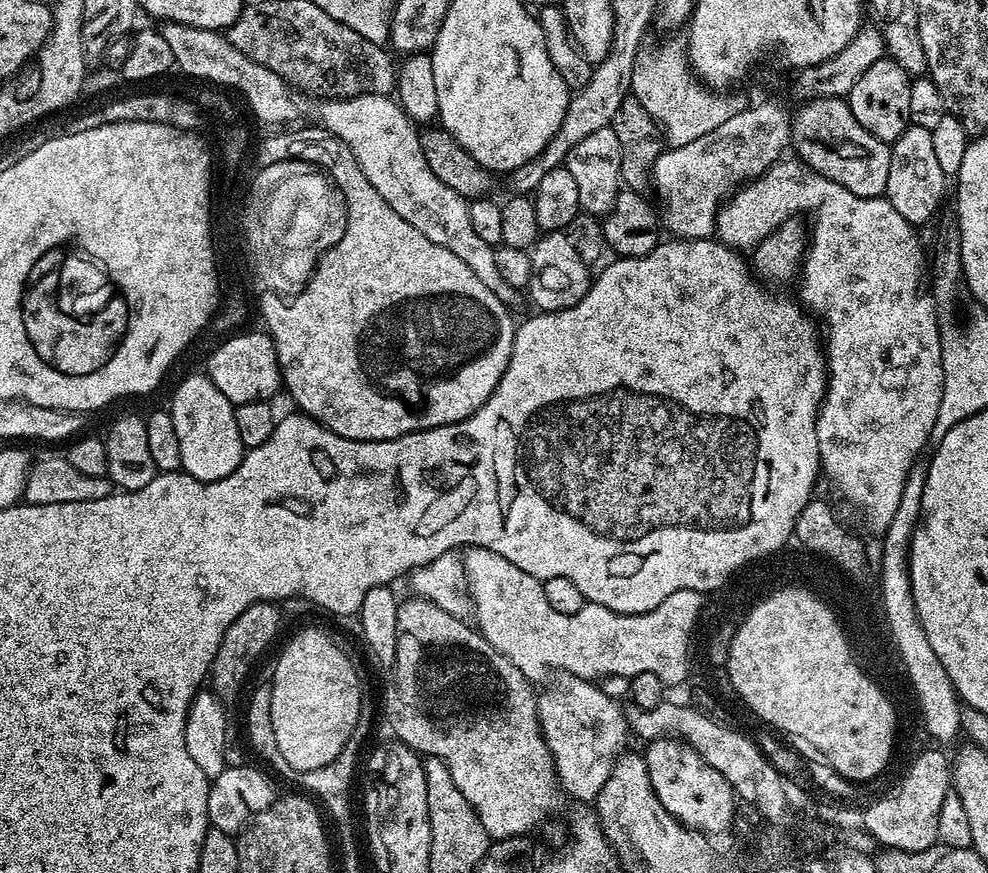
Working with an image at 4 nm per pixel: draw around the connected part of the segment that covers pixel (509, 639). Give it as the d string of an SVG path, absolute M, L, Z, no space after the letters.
M485 548L463 549L464 573L468 579L468 594L472 602L475 627L494 650L501 652L530 682L537 682L544 676L547 668L557 668L560 674L576 676L580 680L595 681L606 676L632 677L634 674L649 672L658 674L666 686L680 684L688 676L688 639L692 627L700 616L700 607L705 597L687 588L678 590L666 598L654 610L625 616L601 604L585 603L578 614L558 614L550 602L546 602L543 583L535 580L526 570L518 570L514 562L506 562L502 554L494 554Z

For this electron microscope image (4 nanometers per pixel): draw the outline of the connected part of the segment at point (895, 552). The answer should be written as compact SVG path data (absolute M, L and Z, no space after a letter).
M921 454L910 466L910 474L906 476L906 486L902 486L902 502L898 502L898 510L894 510L894 518L890 518L890 526L882 534L884 549L880 552L878 587L881 611L890 620L892 632L902 650L901 654L904 654L904 659L908 662L912 686L922 700L921 714L923 714L925 728L933 741L938 740L937 743L943 744L942 742L950 742L956 736L959 737L962 704L956 693L956 687L950 682L949 674L943 669L942 662L934 654L930 642L926 639L926 632L922 629L921 620L918 618L917 607L914 606L908 570L908 547L912 544L912 535L920 520L922 490L926 490L928 461L929 457Z

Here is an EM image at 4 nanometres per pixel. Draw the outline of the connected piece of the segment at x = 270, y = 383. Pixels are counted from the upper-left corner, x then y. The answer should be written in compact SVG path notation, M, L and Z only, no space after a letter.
M264 330L244 332L241 336L232 336L222 341L208 360L206 375L234 406L255 400L271 401L272 395L282 388L280 363L272 345L272 337Z

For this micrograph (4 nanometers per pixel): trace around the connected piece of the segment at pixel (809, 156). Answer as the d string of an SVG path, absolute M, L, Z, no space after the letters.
M817 96L815 100L807 101L797 112L794 112L794 119L792 120L792 143L791 147L796 148L795 155L799 159L803 160L809 168L814 169L814 171L820 176L825 176L830 178L834 182L838 182L838 186L842 186L846 190L850 190L850 194L858 194L862 198L874 198L875 196L884 196L886 193L886 177L890 174L890 154L892 153L889 141L879 140L874 134L870 134L870 130L866 130L862 126L862 122L858 122L858 118L854 118L854 114L850 110L847 99L841 98L839 96Z

